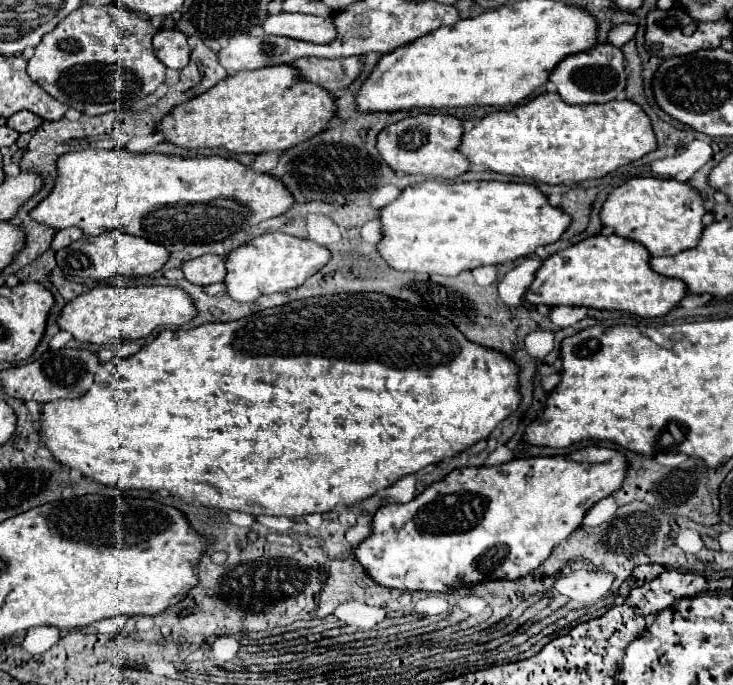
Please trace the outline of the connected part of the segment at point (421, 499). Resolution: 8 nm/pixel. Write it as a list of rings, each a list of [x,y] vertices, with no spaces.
[[[585,446],[563,456],[515,458],[501,466],[457,468],[411,502],[381,506],[373,516],[373,534],[353,552],[373,580],[387,588],[447,592],[489,580],[517,580],[543,564],[553,548],[581,526],[587,508],[617,492],[625,472],[625,456],[605,446]]]

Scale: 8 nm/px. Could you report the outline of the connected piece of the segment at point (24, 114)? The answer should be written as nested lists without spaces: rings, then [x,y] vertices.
[[[21,110],[13,114],[11,118],[7,118],[7,126],[15,128],[15,132],[19,132],[19,134],[35,130],[41,122],[43,122],[41,118],[33,116],[33,112],[29,112],[28,110]]]

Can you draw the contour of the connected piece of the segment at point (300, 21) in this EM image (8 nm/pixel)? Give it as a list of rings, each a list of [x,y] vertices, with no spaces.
[[[277,14],[263,20],[263,30],[273,36],[287,36],[313,44],[331,44],[337,38],[337,26],[333,16],[305,16],[305,14]]]

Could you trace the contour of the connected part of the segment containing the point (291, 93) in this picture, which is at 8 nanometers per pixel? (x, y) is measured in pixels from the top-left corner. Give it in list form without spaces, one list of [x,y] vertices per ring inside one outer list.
[[[293,64],[231,74],[209,92],[173,108],[157,130],[165,134],[167,142],[183,148],[225,148],[251,154],[289,150],[317,136],[337,114],[337,104],[325,88],[295,74]]]

